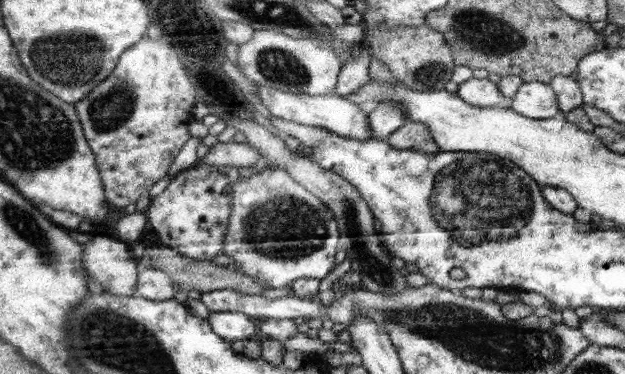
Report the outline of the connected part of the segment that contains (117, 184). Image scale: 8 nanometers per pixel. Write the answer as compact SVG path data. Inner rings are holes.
M150 38L140 40L128 54L119 58L118 66L112 74L82 101L74 104L79 121L84 122L83 132L88 134L92 142L95 158L100 158L99 174L104 174L104 191L107 200L114 207L127 207L135 203L154 182L166 176L172 160L180 152L180 148L190 140L188 118L192 104L196 102L196 92L188 80L186 70L182 68L180 58L168 42L154 42Z

